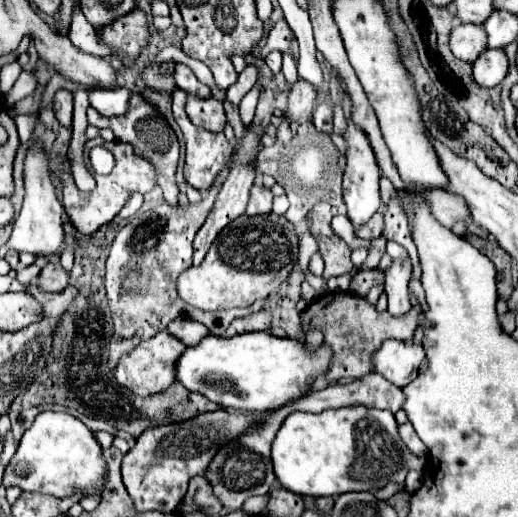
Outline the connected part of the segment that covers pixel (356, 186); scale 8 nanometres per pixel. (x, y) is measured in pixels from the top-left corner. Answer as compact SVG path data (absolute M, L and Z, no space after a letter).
M345 98L343 110L345 110L349 126L347 126L347 134L343 136L345 142L347 142L347 168L345 168L345 174L343 174L343 200L347 204L347 218L351 220L353 228L357 230L359 226L367 224L369 218L381 206L381 200L379 200L379 166L375 162L373 150L371 150L365 134L359 132L357 126L353 126L353 122L349 120L349 108L351 108L349 98Z

